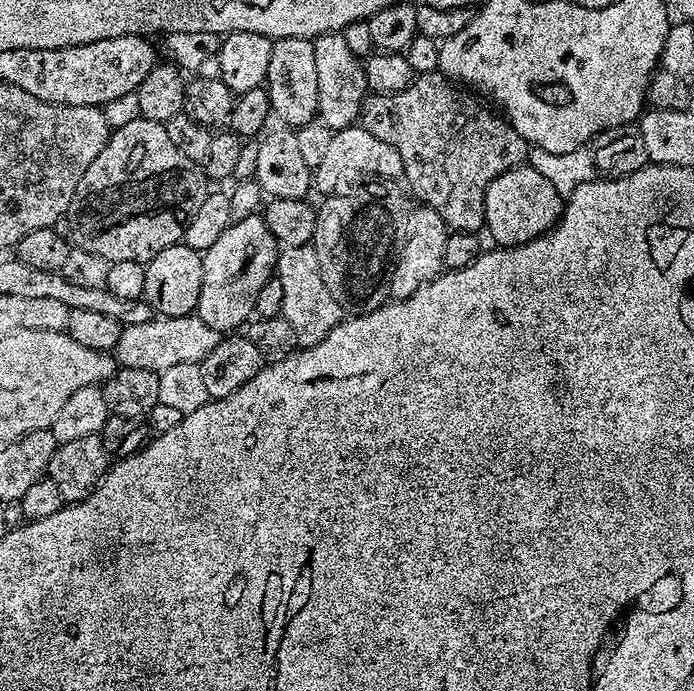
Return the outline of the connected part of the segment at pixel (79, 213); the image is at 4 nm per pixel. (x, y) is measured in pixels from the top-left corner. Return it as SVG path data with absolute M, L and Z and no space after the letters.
M143 118L126 122L126 126L109 135L106 146L102 146L102 154L86 166L86 174L82 174L82 182L78 182L78 190L74 190L74 198L68 207L66 232L75 247L90 250L90 254L98 254L110 262L145 265L154 254L166 250L166 246L183 241L184 228L209 193L210 184L201 165L186 158L186 154L170 142L170 134L166 134L164 125Z

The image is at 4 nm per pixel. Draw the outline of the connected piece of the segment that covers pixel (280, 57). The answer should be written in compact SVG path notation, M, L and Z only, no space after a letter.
M309 38L273 40L270 66L266 66L264 84L268 90L272 114L281 125L293 130L318 116L318 70L314 63L314 43Z

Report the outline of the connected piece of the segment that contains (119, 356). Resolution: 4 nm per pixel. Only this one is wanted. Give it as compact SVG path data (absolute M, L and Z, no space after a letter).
M195 314L190 316L160 316L150 322L125 324L114 349L114 359L121 368L137 368L161 372L170 370L170 366L199 364L218 346L222 334L214 326L206 326L202 318Z

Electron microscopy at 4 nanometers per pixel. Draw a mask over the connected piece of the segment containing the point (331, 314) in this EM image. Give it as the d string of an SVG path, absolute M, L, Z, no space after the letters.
M312 244L280 248L276 258L274 279L282 282L282 310L280 315L290 322L294 329L294 338L300 348L318 346L330 334L340 321L345 319L346 313L342 306L326 290L326 282L322 282L322 274L318 270L318 254Z

